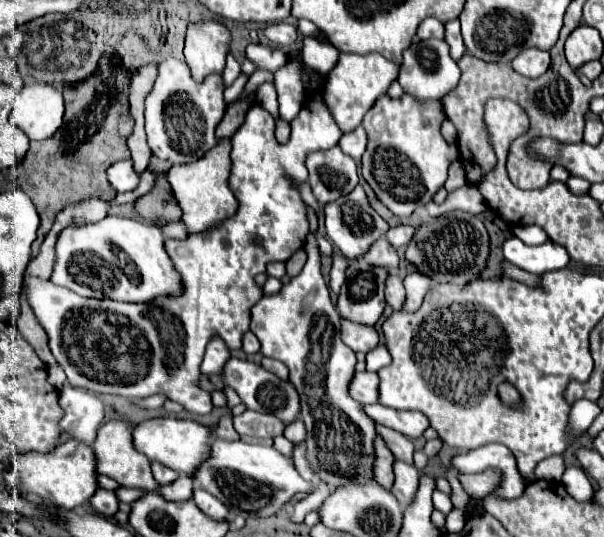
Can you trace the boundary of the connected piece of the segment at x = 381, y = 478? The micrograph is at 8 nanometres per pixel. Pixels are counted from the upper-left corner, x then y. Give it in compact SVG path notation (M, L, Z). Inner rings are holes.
M377 437L373 441L375 445L375 463L373 463L373 479L375 483L379 483L385 489L391 489L393 485L393 455L391 451L385 447L385 443L381 441L381 437Z

